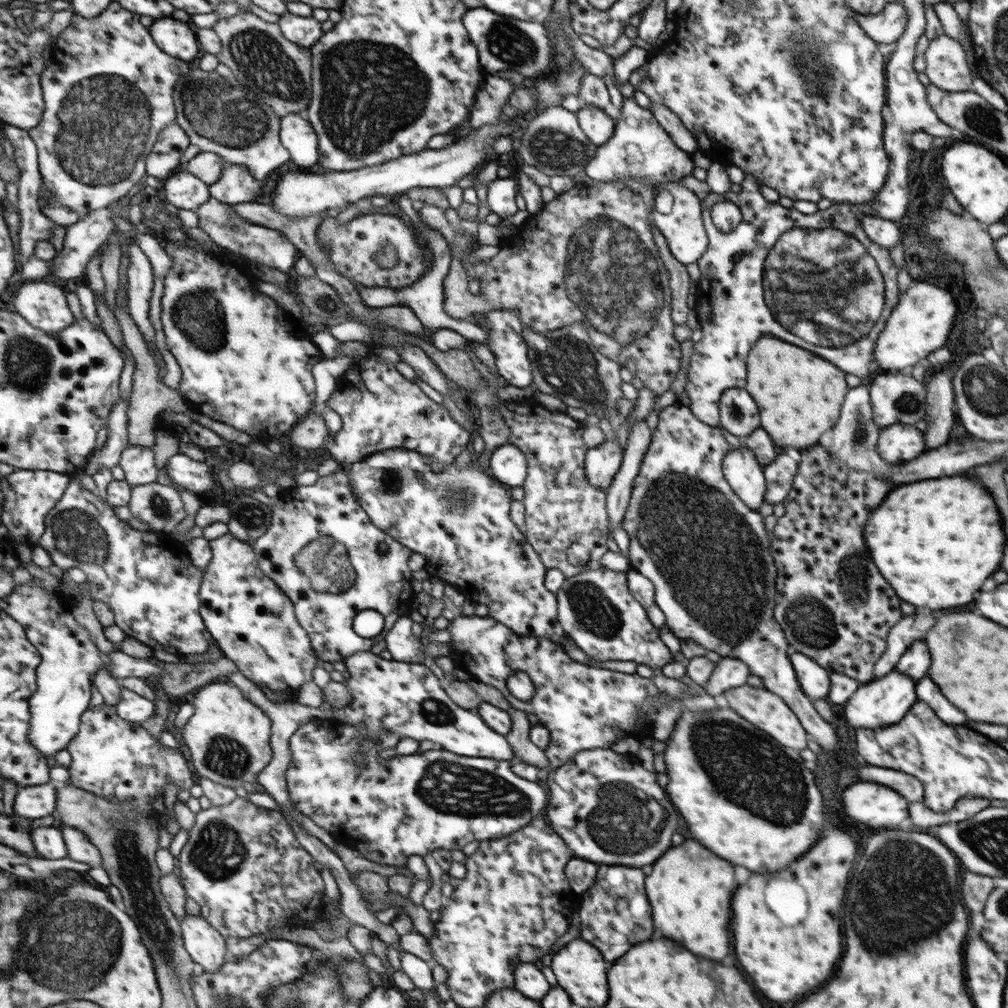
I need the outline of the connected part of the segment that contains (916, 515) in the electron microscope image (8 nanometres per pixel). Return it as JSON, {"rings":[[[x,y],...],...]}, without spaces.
{"rings":[[[948,476],[898,486],[894,496],[890,496],[878,512],[874,511],[874,524],[870,524],[870,548],[874,548],[874,556],[878,556],[878,568],[882,568],[882,572],[890,576],[890,584],[902,592],[902,600],[914,606],[938,610],[964,606],[974,600],[974,592],[980,590],[982,582],[1000,568],[1006,536],[1002,532],[1002,520],[994,498],[984,486],[964,476]]]}

